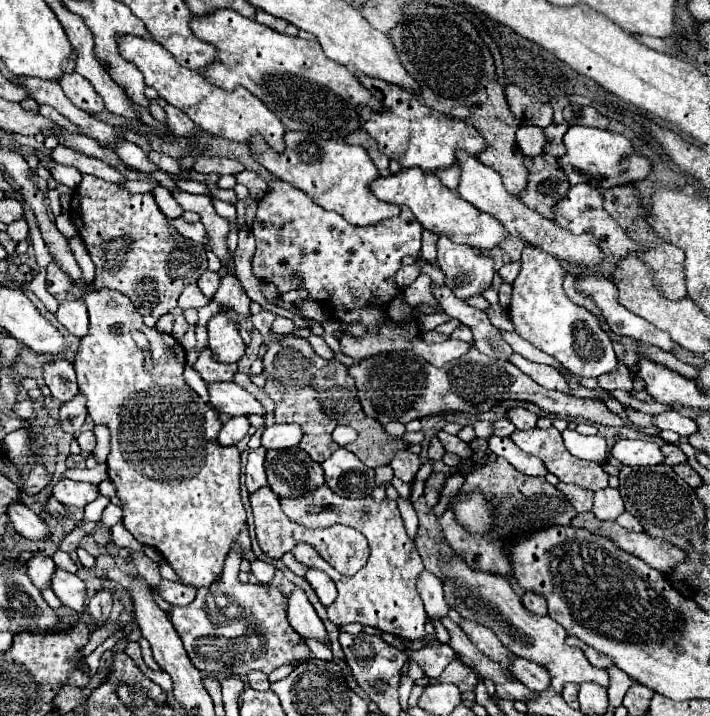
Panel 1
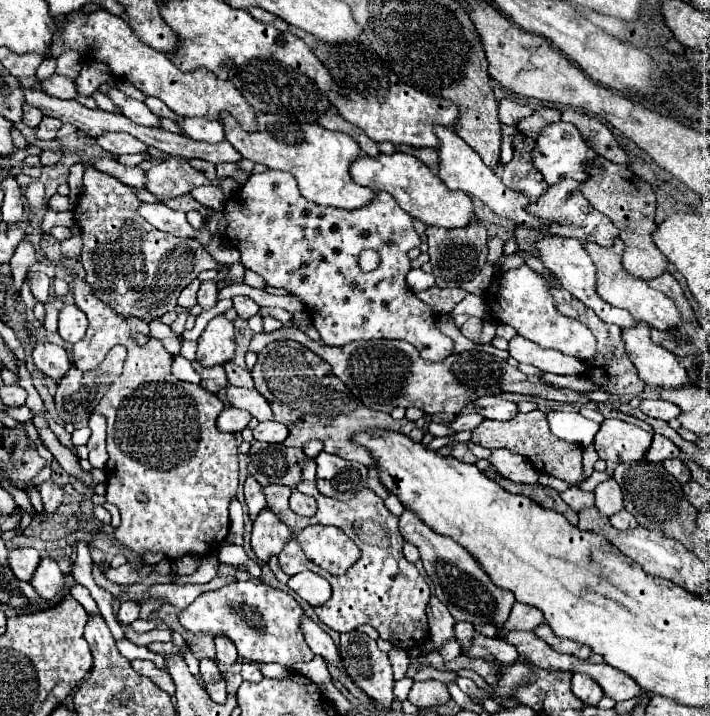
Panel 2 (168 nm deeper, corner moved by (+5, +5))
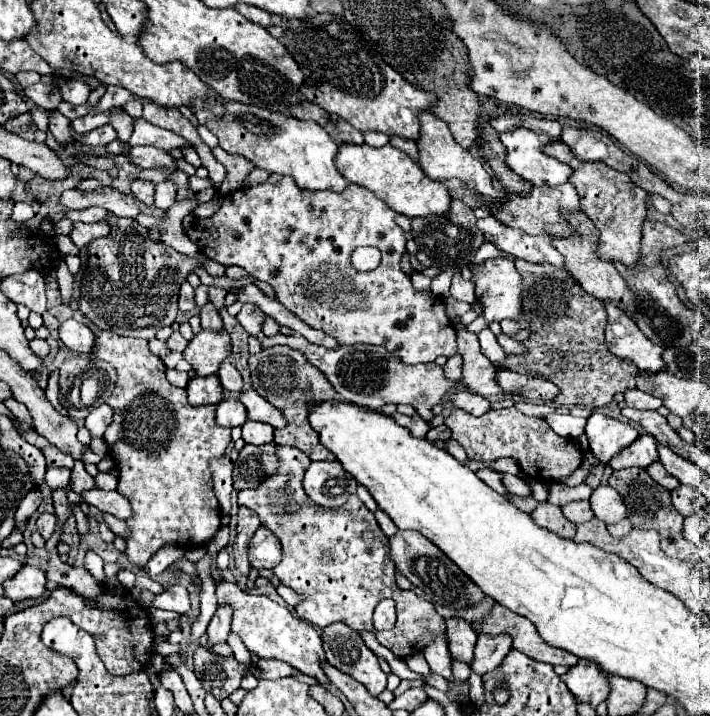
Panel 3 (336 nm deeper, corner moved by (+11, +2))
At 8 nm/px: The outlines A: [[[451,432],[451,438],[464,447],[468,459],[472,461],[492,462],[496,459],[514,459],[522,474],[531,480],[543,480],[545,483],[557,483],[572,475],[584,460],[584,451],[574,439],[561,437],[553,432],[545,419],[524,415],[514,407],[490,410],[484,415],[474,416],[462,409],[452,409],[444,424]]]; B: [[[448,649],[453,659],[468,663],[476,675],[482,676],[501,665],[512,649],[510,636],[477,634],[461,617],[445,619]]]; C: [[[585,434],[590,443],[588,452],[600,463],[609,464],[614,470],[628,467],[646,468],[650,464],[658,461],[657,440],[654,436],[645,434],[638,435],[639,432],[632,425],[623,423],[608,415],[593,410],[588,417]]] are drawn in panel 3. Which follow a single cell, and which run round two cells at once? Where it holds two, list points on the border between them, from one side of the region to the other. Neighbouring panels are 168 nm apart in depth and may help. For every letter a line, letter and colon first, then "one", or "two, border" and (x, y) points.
A: one
B: two, border (477, 634), (471, 661), (468, 663)
C: two, border (639, 435), (618, 452), (609, 463)

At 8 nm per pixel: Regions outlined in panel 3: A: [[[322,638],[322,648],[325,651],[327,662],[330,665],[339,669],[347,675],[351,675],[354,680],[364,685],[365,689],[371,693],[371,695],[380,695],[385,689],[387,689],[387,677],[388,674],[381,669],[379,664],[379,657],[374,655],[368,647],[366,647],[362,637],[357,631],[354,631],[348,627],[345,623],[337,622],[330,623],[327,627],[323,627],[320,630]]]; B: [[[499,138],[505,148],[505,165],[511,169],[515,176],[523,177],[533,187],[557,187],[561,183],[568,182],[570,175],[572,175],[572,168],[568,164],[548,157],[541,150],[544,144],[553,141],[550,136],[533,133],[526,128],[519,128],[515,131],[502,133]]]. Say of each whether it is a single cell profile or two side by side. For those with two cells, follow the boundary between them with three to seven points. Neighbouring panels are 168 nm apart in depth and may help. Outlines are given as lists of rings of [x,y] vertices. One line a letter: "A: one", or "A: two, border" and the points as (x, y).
A: one
B: one

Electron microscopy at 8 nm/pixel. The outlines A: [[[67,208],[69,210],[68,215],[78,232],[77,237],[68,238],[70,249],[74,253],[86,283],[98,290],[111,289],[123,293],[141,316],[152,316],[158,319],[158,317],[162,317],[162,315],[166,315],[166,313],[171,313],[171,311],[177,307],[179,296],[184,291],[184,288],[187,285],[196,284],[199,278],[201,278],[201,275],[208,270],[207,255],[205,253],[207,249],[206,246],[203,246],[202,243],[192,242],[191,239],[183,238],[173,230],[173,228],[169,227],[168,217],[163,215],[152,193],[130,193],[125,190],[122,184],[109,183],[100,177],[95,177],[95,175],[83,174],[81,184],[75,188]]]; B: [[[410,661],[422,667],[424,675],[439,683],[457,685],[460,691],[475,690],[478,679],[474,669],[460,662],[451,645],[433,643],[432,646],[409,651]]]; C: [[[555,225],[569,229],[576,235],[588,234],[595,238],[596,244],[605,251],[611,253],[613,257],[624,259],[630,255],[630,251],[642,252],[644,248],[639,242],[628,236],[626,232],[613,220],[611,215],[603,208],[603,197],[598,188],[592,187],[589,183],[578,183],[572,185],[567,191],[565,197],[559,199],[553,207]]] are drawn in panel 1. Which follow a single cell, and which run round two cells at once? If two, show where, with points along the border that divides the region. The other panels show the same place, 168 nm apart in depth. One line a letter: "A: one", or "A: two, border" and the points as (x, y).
A: two, border (79, 235), (93, 263), (94, 277), (91, 284)
B: two, border (459, 660), (454, 660), (435, 677)
C: one

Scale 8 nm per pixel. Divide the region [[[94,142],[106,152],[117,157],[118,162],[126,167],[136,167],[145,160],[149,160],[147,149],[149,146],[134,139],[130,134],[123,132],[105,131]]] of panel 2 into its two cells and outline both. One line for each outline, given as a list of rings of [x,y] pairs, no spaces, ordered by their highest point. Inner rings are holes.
[[[105,131],[98,137],[94,138],[94,142],[101,146],[106,152],[113,154],[114,157],[127,154],[147,153],[149,146],[134,139],[130,134],[123,132]]]
[[[139,153],[139,154],[127,154],[117,157],[118,162],[126,167],[136,167],[139,164],[142,164],[145,160],[149,160],[148,153]]]

